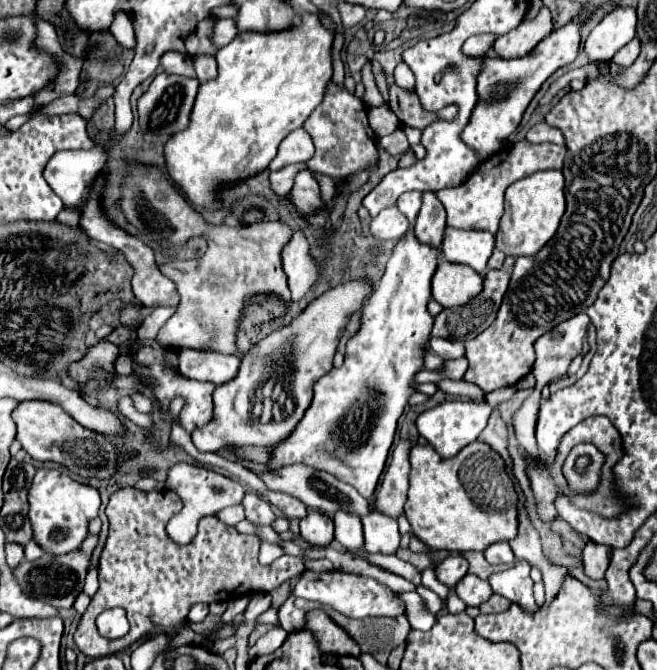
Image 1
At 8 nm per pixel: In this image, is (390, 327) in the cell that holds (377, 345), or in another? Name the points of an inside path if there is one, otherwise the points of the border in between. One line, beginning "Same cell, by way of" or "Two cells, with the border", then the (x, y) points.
Same cell, by way of (381, 335)

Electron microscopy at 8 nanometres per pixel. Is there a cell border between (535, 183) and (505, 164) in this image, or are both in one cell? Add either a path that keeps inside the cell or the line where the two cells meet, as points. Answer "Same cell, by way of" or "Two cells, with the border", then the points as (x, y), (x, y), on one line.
Two cells, with the border (495, 235), (503, 216), (505, 191), (508, 189), (508, 186), (540, 170), (561, 170)

